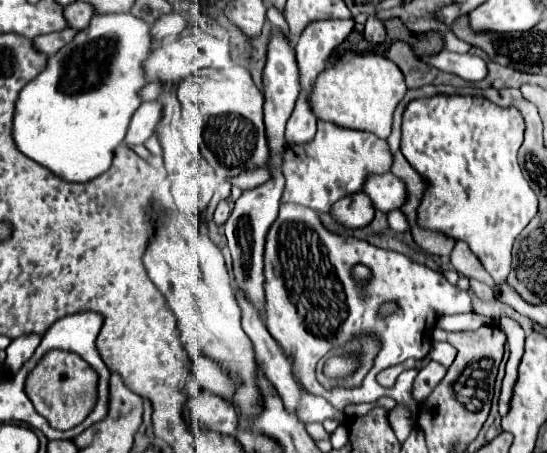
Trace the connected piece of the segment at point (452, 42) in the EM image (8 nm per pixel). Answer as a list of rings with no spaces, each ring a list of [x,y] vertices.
[[[443,32],[443,44],[445,44],[445,50],[459,52],[459,54],[463,54],[463,52],[467,52],[471,48],[471,44],[459,40],[453,32]]]

